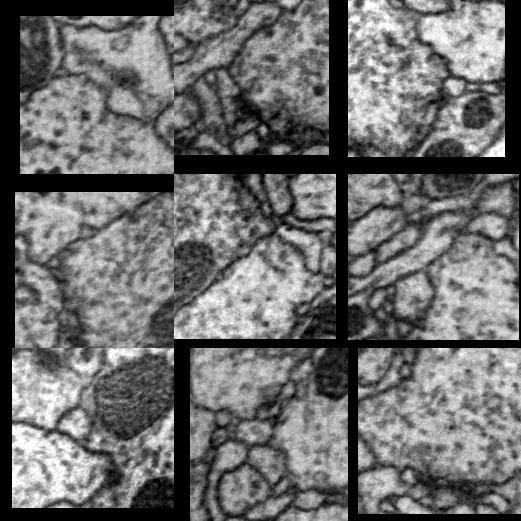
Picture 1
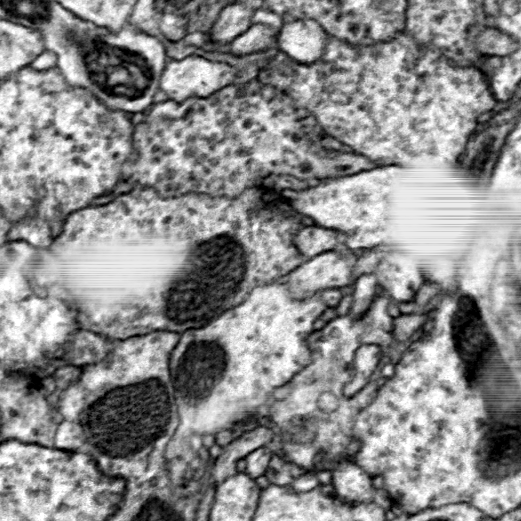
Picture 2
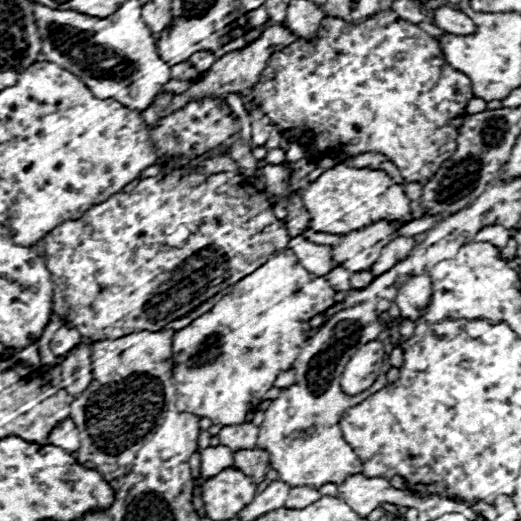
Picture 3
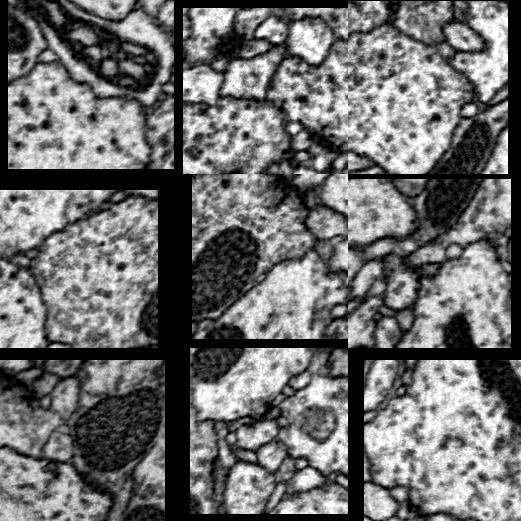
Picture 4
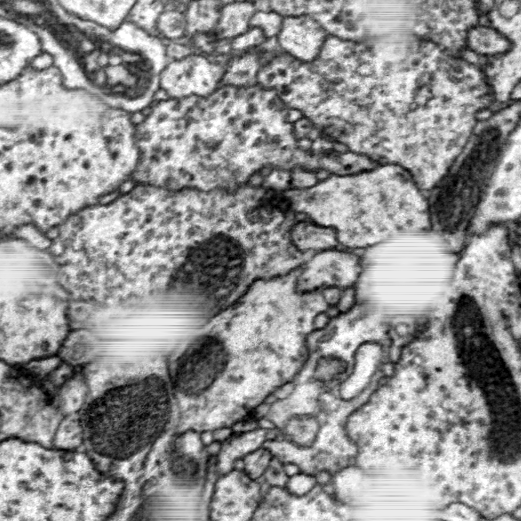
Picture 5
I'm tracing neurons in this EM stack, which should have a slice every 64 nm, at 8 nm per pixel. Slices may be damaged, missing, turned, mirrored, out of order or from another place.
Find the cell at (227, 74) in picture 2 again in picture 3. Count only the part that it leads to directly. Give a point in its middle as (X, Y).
(181, 71)

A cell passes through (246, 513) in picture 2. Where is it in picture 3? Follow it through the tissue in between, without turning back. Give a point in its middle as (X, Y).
(227, 494)

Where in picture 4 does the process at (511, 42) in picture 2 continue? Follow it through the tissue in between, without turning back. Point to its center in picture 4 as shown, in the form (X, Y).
(458, 35)

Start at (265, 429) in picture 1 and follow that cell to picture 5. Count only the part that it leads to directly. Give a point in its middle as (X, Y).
(238, 447)

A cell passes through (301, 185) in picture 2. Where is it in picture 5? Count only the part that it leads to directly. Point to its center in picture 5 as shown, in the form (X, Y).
(278, 181)

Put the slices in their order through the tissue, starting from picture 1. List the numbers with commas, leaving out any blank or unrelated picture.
1, 3, 4, 5, 2

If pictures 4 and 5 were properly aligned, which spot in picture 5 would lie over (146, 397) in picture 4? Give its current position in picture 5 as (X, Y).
(155, 385)

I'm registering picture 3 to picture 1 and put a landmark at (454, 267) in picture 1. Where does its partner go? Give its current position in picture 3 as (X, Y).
(456, 275)

